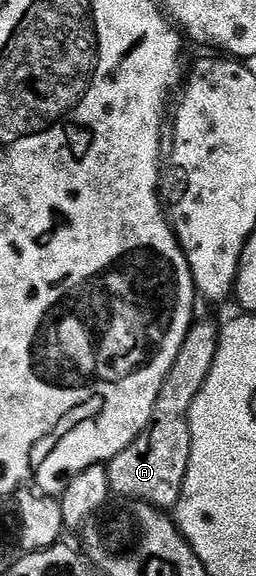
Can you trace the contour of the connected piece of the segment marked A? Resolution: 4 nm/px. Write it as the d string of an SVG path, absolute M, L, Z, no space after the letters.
M196 318L187 331L185 341L181 341L181 349L177 353L177 361L169 369L165 381L161 385L161 393L157 393L157 401L153 405L151 420L148 421L146 429L136 437L117 457L113 457L106 464L107 483L112 492L123 501L138 501L147 503L150 507L160 509L174 508L179 501L179 494L185 481L185 473L189 465L189 453L191 452L191 406L205 381L209 377L209 369L215 360L215 353L219 348L220 324L211 319Z

